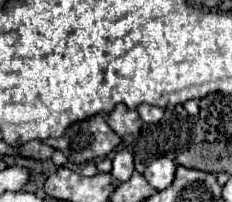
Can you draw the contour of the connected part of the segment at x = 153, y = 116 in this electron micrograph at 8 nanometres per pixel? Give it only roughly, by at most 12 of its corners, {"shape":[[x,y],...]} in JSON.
{"shape":[[139,105],[139,117],[145,123],[159,123],[163,109],[153,105]]}

